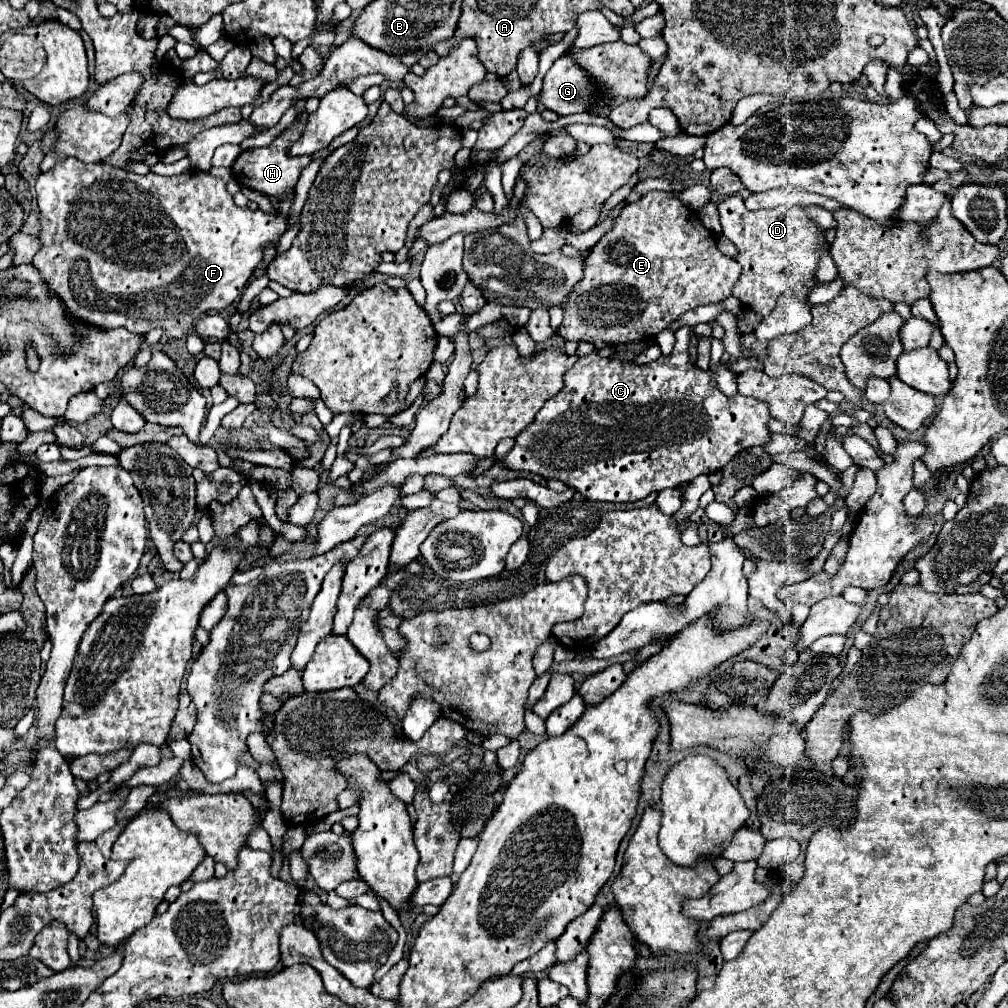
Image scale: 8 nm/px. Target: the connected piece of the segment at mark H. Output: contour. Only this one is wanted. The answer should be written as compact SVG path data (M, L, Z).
M292 122L286 126L286 130L282 132L282 148L274 148L274 146L266 146L266 148L254 148L254 150L246 150L242 152L236 162L232 164L232 174L236 178L236 182L240 186L246 186L250 190L256 190L264 196L282 200L286 196L286 192L294 192L296 182L300 178L302 168L306 168L312 160L312 156L288 156L288 148L298 140L298 136L304 132L306 122Z

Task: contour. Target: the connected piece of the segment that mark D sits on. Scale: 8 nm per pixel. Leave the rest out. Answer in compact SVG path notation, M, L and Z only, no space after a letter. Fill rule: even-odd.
M728 196L718 204L722 234L736 246L736 262L742 266L742 274L732 288L746 310L752 310L766 318L784 292L800 296L808 304L808 282L816 282L816 268L820 260L820 240L824 242L824 230L820 230L806 216L806 206L798 204L788 208L750 212L744 206L742 196Z

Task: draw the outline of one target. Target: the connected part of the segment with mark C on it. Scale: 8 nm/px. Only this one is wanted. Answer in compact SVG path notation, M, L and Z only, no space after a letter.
M690 326L676 330L676 346L672 354L660 356L648 364L602 358L598 350L578 356L564 378L566 386L562 392L548 400L536 414L536 420L520 432L518 440L522 440L522 444L516 442L506 456L492 456L492 460L508 470L532 472L544 480L562 480L588 500L636 502L646 498L650 492L680 488L700 474L718 472L740 450L766 444L770 440L766 424L772 418L768 406L742 394L724 396L712 384L710 372L690 362L690 330Z

